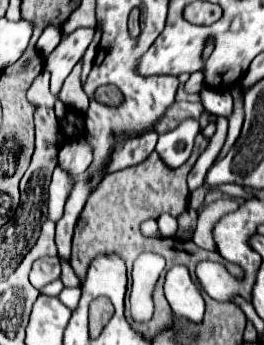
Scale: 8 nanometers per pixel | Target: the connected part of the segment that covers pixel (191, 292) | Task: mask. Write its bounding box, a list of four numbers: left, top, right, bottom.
[164,267,204,323]

